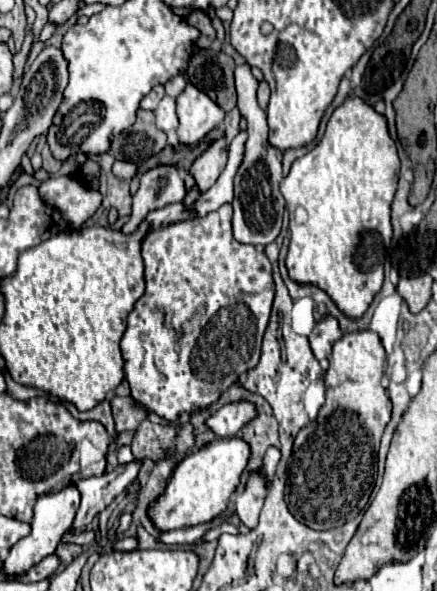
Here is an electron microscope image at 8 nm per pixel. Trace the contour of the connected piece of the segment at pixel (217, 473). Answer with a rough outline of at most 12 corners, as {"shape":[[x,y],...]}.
{"shape":[[218,438],[182,458],[148,506],[158,532],[214,520],[250,448]]}

